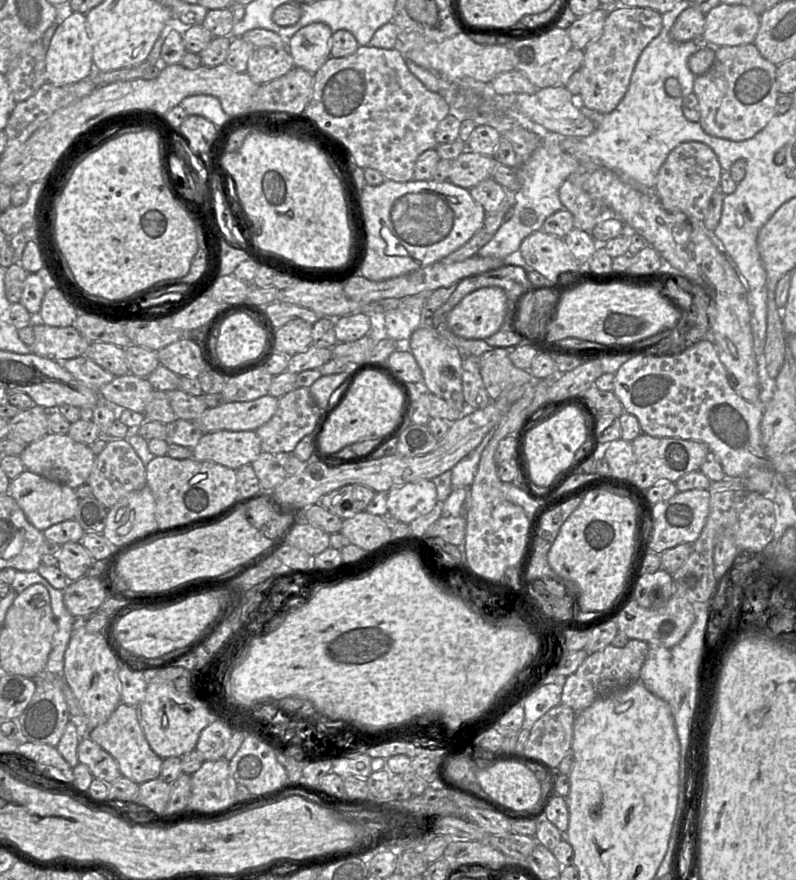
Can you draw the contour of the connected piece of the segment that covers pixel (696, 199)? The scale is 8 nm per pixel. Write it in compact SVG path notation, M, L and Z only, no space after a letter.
M687 141L675 147L659 169L655 196L670 212L682 212L704 221L710 200L720 187L721 165L713 150L702 142Z

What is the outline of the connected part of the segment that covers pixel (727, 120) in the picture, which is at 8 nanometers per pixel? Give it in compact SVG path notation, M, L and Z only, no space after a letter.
M754 43L715 48L711 68L694 81L694 93L700 107L700 124L712 136L731 141L751 139L777 115L780 95L777 88L777 66L766 60Z

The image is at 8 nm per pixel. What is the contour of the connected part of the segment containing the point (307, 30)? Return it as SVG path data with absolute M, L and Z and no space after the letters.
M314 22L301 28L287 41L287 49L296 67L316 73L331 57L333 31L323 22Z

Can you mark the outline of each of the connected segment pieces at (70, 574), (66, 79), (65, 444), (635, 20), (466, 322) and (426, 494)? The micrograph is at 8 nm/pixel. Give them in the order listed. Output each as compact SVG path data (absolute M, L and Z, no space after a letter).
M67 542L60 547L57 566L68 582L75 582L86 574L93 561L81 542Z
M69 2L54 5L58 10L58 25L45 57L47 82L56 86L74 84L87 79L94 71L91 31L85 14L70 9Z
M48 433L39 440L28 444L20 458L26 470L76 489L87 482L96 455L89 445L73 440L68 434Z
M619 2L615 4L614 9L607 15L602 34L584 49L584 60L580 68L581 92L579 96L575 96L578 99L578 107L584 105L602 114L614 111L629 88L633 71L642 51L659 35L661 30L662 14L659 12L650 8L621 6Z
M484 287L466 295L447 315L447 326L465 339L483 339L495 334L507 313L508 298L500 287Z
M428 479L393 487L387 492L388 512L405 524L429 513L437 503L436 486Z

